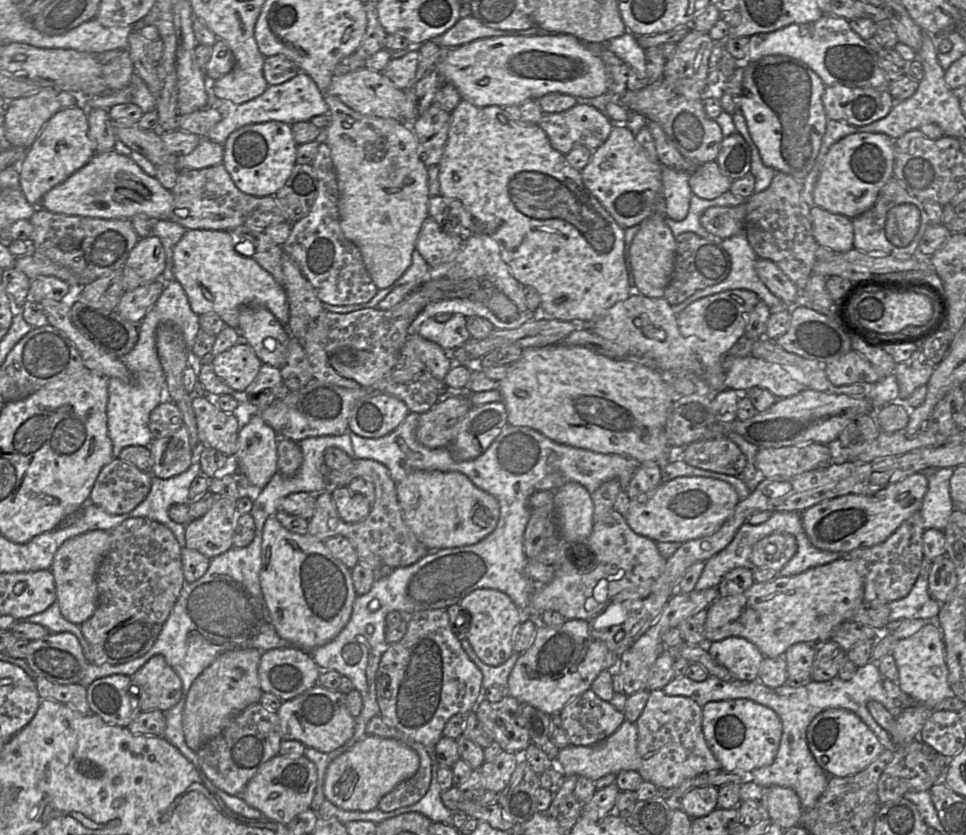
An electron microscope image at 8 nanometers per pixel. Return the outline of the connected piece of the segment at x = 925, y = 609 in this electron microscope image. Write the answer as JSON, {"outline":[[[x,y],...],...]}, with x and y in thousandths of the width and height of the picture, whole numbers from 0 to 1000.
{"outline":[[[950,690],[939,714],[920,722],[920,745],[934,741],[967,743],[974,723],[962,711],[961,693]]]}

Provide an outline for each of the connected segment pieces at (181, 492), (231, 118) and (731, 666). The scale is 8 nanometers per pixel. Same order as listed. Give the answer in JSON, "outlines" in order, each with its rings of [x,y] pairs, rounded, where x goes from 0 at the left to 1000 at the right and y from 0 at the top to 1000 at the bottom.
{"outlines":[[[[200,540],[200,554],[194,564],[175,574],[157,570],[156,586],[152,595],[136,613],[126,616],[126,622],[154,620],[174,629],[174,625],[178,624],[175,619],[177,606],[196,604],[196,586],[205,569],[209,569],[206,544],[201,547]]],[[[314,85],[292,101],[277,102],[270,114],[249,125],[243,125],[237,120],[224,116],[220,111],[220,98],[212,92],[212,108],[215,114],[214,127],[224,131],[230,141],[215,158],[213,165],[228,174],[232,174],[235,165],[242,157],[255,150],[277,145],[290,145],[303,150],[304,147],[320,145],[326,139],[341,135],[341,129],[327,99]]],[[[754,763],[733,770],[735,784],[766,816],[785,814],[788,795],[792,788],[777,769],[766,763]]]]}

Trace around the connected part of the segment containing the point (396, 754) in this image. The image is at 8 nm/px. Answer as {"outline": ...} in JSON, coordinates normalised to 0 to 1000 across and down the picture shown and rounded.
{"outline":[[[380,880],[341,915],[335,951],[353,969],[382,972],[391,968],[394,957],[412,939],[429,929],[434,917],[433,903],[422,893],[408,885]]]}

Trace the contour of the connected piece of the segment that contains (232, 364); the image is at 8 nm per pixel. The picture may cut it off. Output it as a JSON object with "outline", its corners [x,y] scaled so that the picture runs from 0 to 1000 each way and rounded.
{"outline":[[[249,407],[225,426],[218,426],[218,436],[224,449],[242,472],[249,472],[263,456],[272,435],[263,419]]]}

